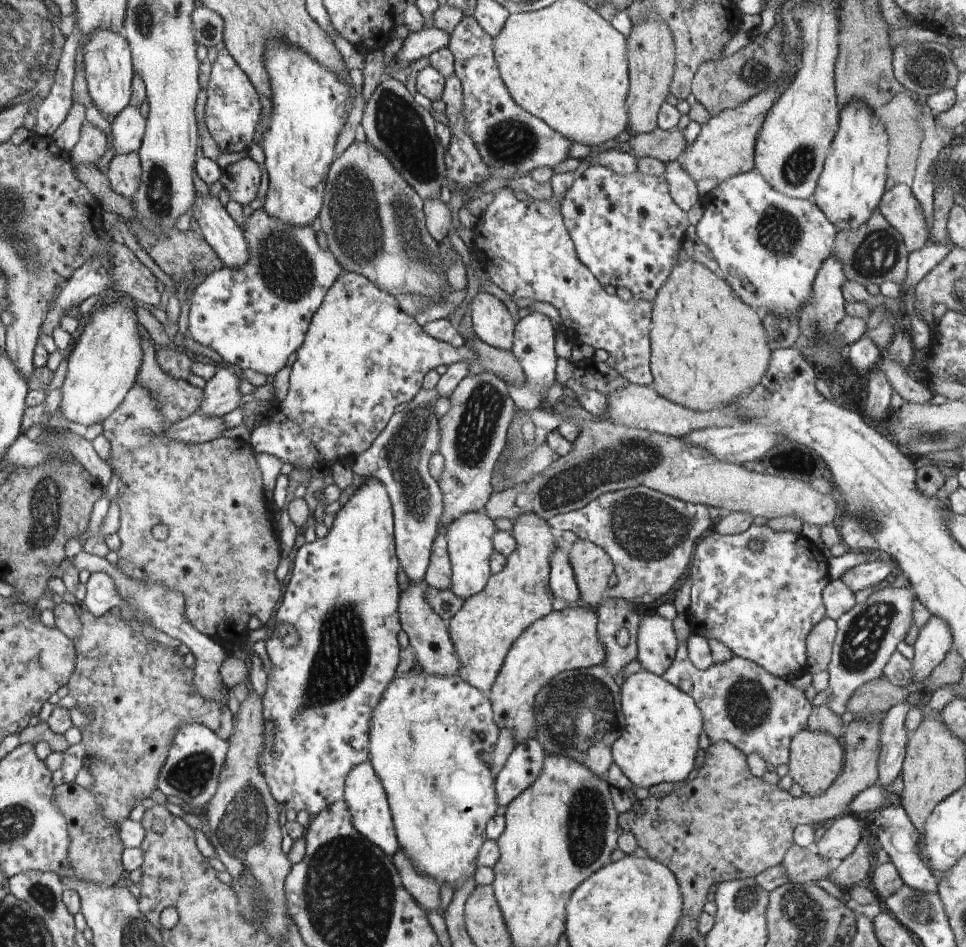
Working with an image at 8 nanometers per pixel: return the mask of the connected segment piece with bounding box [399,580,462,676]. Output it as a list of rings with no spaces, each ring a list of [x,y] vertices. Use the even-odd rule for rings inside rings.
[[[408,580],[400,603],[400,620],[403,621],[404,632],[408,635],[409,646],[414,650],[416,663],[422,666],[423,672],[430,676],[452,676],[459,672],[462,661],[456,652],[455,643],[451,640],[450,629],[446,627],[446,622],[432,610],[432,606],[426,600],[428,589],[425,580],[418,584]]]

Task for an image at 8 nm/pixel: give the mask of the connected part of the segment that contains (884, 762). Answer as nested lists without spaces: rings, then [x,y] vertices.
[[[903,702],[895,704],[885,712],[880,726],[880,754],[876,782],[878,785],[889,786],[901,774],[910,735],[906,733],[904,720],[910,708],[911,704]]]

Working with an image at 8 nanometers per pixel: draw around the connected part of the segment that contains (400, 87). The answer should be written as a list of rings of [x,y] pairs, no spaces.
[[[383,77],[366,102],[361,120],[366,139],[391,159],[424,200],[438,199],[446,179],[445,148],[436,135],[434,123],[430,111],[416,103],[406,85],[394,77]]]

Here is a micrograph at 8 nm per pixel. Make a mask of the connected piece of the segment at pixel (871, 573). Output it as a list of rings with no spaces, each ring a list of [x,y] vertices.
[[[887,557],[878,562],[864,563],[844,572],[840,580],[850,588],[850,592],[858,592],[864,588],[873,588],[876,584],[885,581],[890,574],[898,573],[897,564]]]

